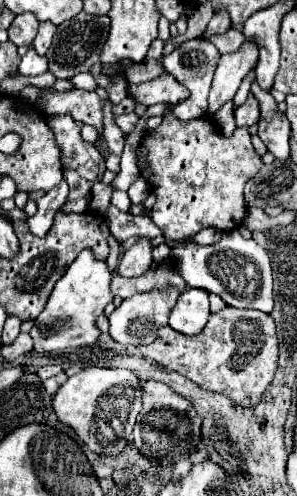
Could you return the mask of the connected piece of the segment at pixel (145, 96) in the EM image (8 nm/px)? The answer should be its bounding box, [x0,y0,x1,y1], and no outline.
[130,72,190,106]

